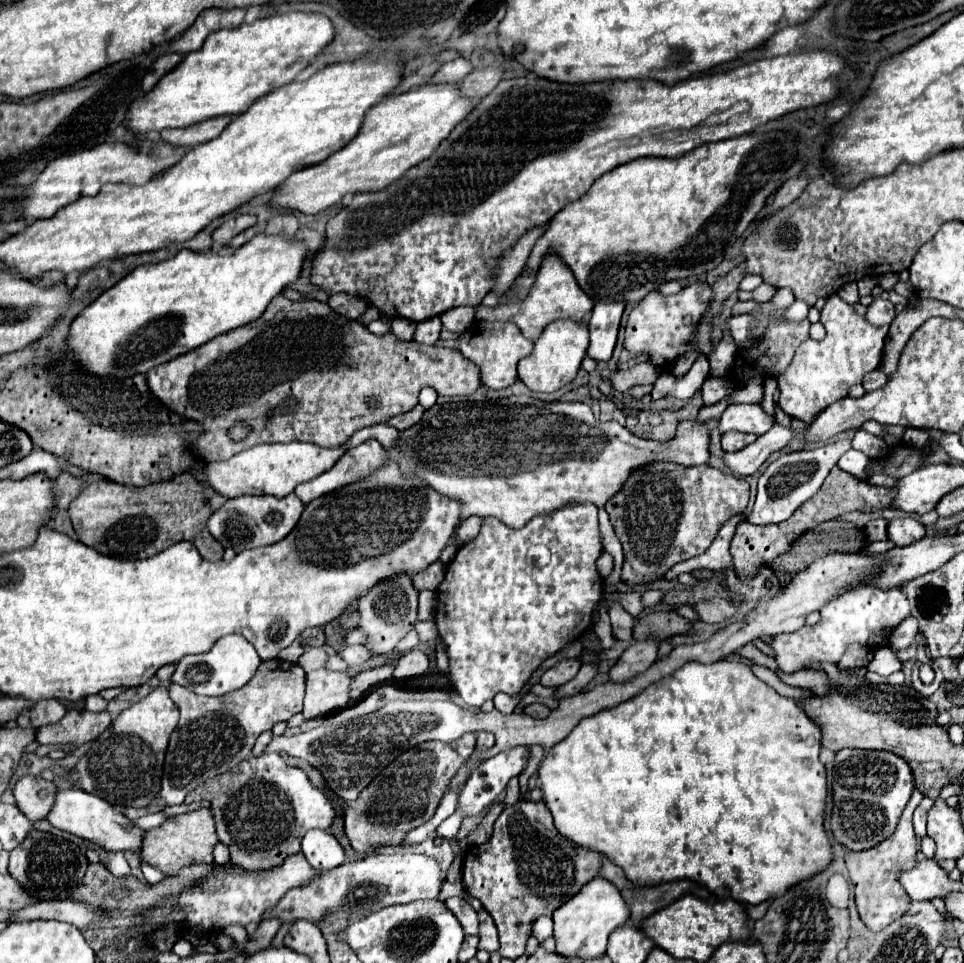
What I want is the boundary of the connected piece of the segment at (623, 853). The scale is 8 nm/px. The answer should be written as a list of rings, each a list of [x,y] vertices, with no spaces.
[[[718,660],[714,664],[686,662],[670,676],[650,684],[642,694],[602,710],[594,716],[580,720],[580,724],[556,746],[552,746],[538,766],[538,784],[542,800],[554,816],[556,830],[580,848],[596,850],[610,862],[620,866],[628,880],[640,886],[670,882],[670,880],[696,880],[720,898],[732,898],[744,904],[760,904],[772,896],[780,896],[784,888],[796,880],[810,878],[822,872],[832,860],[832,848],[824,832],[824,802],[826,802],[826,770],[818,760],[820,754],[820,728],[796,706],[792,698],[780,696],[766,682],[758,680],[752,668],[740,660]]]

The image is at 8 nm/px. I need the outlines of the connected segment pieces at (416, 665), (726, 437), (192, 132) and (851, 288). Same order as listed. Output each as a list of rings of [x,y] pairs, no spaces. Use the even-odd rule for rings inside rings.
[[[414,648],[406,654],[402,654],[398,658],[398,664],[396,664],[396,672],[394,672],[394,678],[410,678],[410,676],[420,676],[428,670],[428,664],[430,664],[430,658],[424,650],[420,648]]]
[[[726,432],[722,434],[722,450],[724,452],[738,452],[752,444],[758,436],[756,434],[746,434],[746,432]]]
[[[220,116],[216,120],[206,120],[206,122],[188,126],[188,128],[162,130],[160,138],[166,140],[168,144],[176,144],[176,146],[196,146],[196,144],[204,144],[204,142],[220,136],[220,132],[226,128],[228,122],[230,122],[228,116]]]
[[[851,282],[844,285],[838,292],[837,295],[845,302],[849,304],[855,304],[859,302],[858,287],[856,282]]]

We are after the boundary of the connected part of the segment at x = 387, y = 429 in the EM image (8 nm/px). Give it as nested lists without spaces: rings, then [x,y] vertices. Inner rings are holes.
[[[374,424],[374,426],[366,426],[358,430],[356,434],[370,434],[370,438],[378,438],[382,446],[392,446],[392,440],[396,440],[398,430],[390,424]]]

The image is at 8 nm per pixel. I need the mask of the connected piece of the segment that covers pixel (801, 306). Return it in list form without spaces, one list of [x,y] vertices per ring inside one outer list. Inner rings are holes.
[[[796,300],[788,310],[786,310],[786,316],[790,318],[790,320],[804,320],[806,316],[808,316],[808,310],[810,310],[810,306],[806,304],[806,302],[802,302],[802,300]]]

